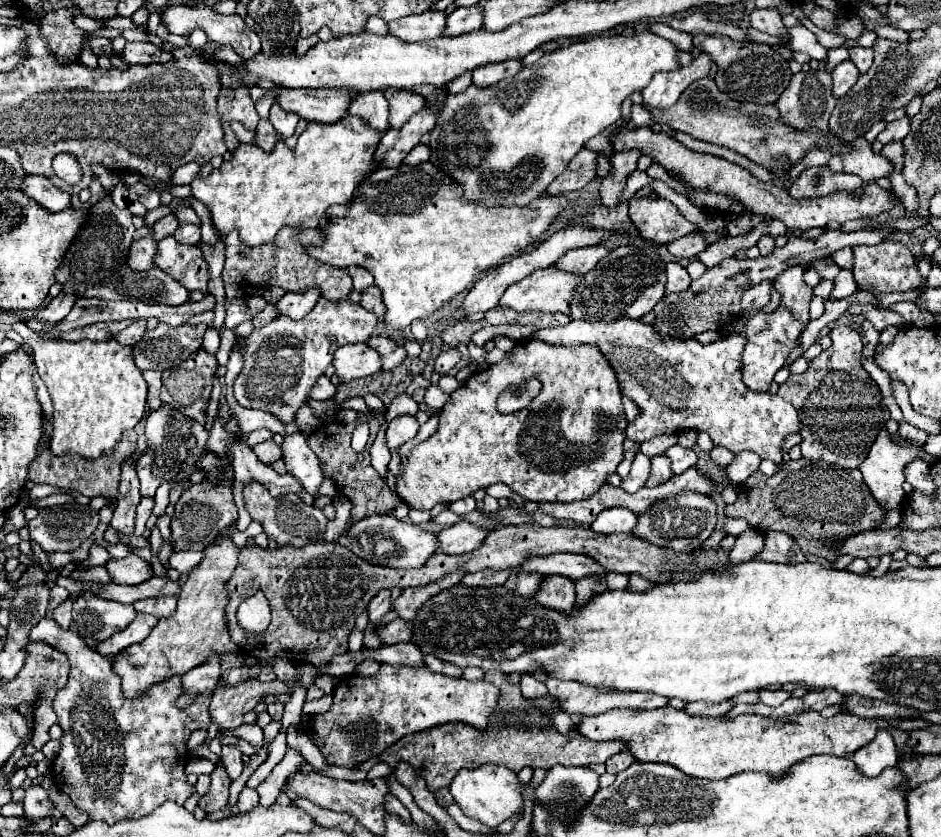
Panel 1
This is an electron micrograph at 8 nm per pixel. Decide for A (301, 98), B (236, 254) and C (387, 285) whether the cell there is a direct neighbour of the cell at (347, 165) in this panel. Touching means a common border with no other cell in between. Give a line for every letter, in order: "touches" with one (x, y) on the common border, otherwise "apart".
A: touches (326, 122)
B: touches (274, 235)
C: touches (355, 189)

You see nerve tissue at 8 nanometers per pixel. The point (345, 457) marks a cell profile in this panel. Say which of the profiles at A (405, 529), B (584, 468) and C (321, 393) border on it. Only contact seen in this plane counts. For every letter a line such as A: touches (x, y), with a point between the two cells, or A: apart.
A: touches (370, 516)
B: touches (399, 496)
C: apart

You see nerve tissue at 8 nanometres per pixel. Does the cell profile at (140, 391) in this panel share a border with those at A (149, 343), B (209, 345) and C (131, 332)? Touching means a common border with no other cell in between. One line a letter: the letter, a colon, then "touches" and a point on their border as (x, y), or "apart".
A: touches (134, 360)
B: apart
C: touches (121, 342)

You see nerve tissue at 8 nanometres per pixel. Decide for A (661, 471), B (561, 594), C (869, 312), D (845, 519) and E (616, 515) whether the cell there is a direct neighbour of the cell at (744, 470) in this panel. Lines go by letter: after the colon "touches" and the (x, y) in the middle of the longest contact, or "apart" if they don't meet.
A: apart
B: apart
C: apart
D: touches (746, 479)
E: apart

